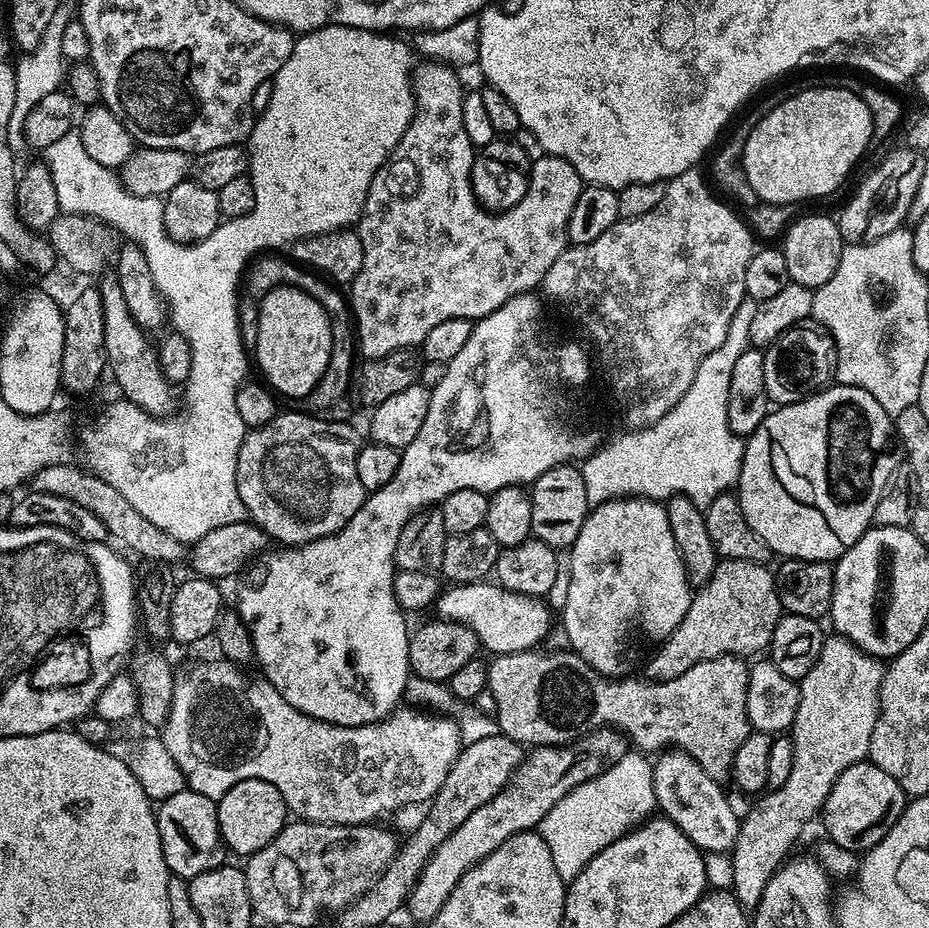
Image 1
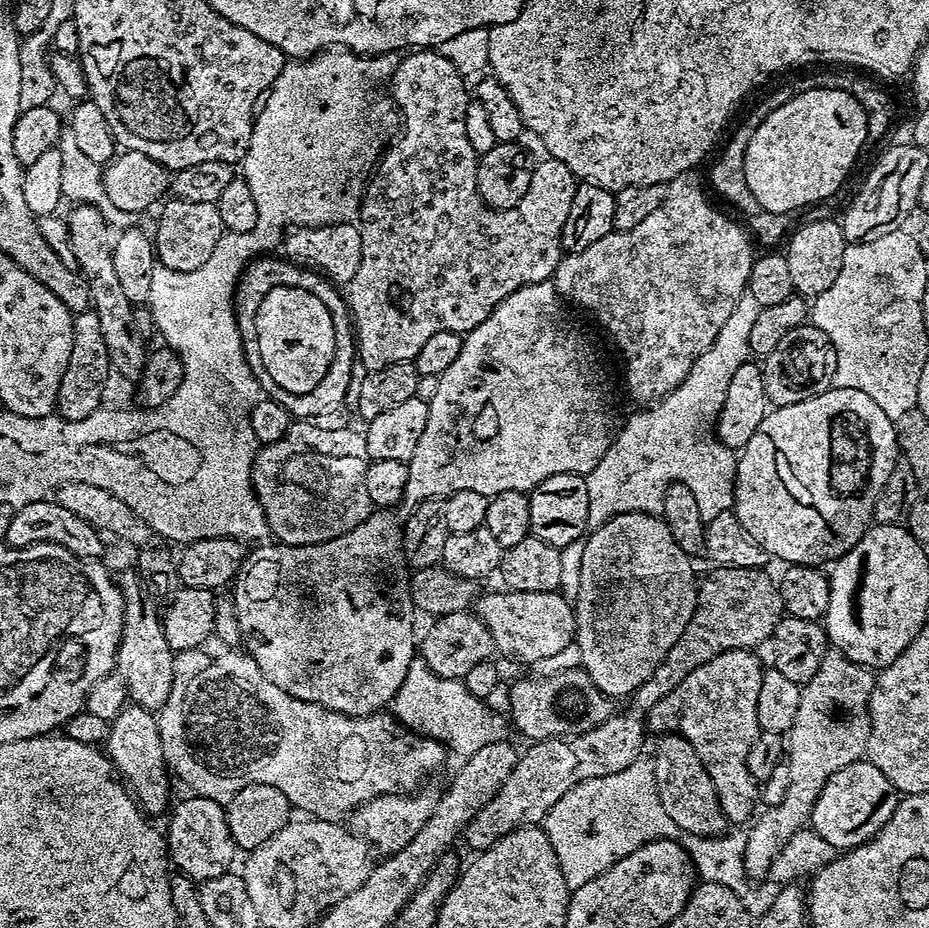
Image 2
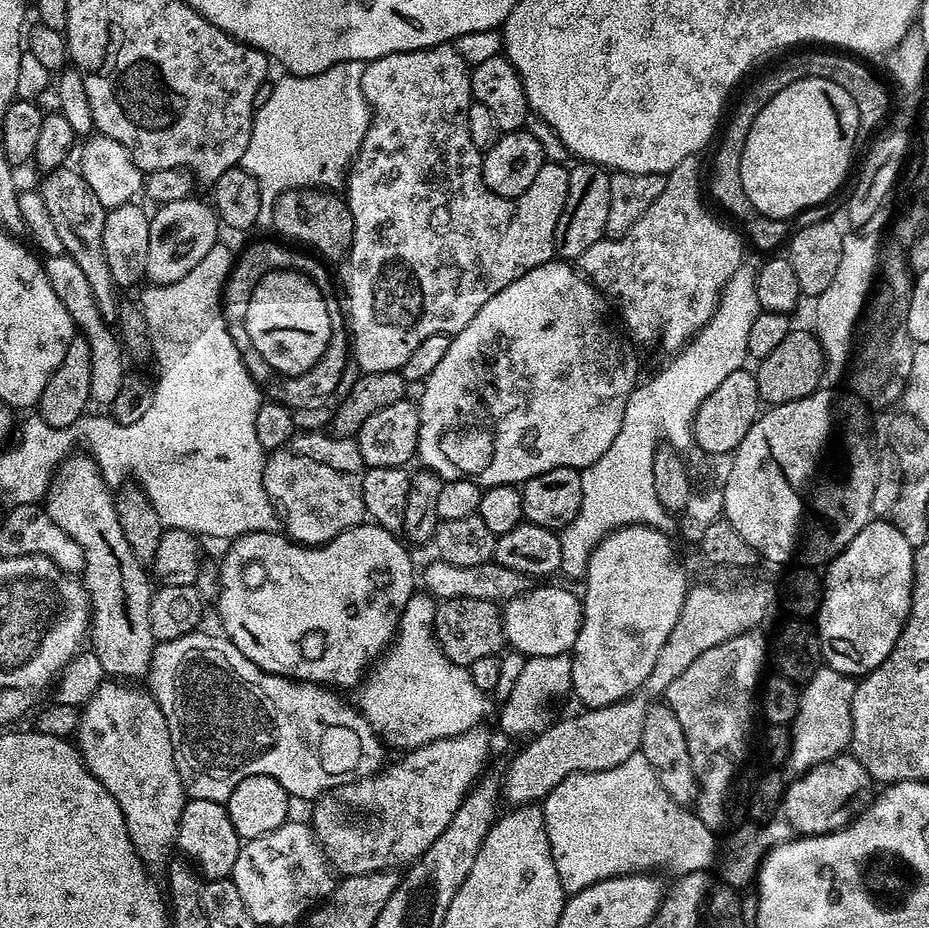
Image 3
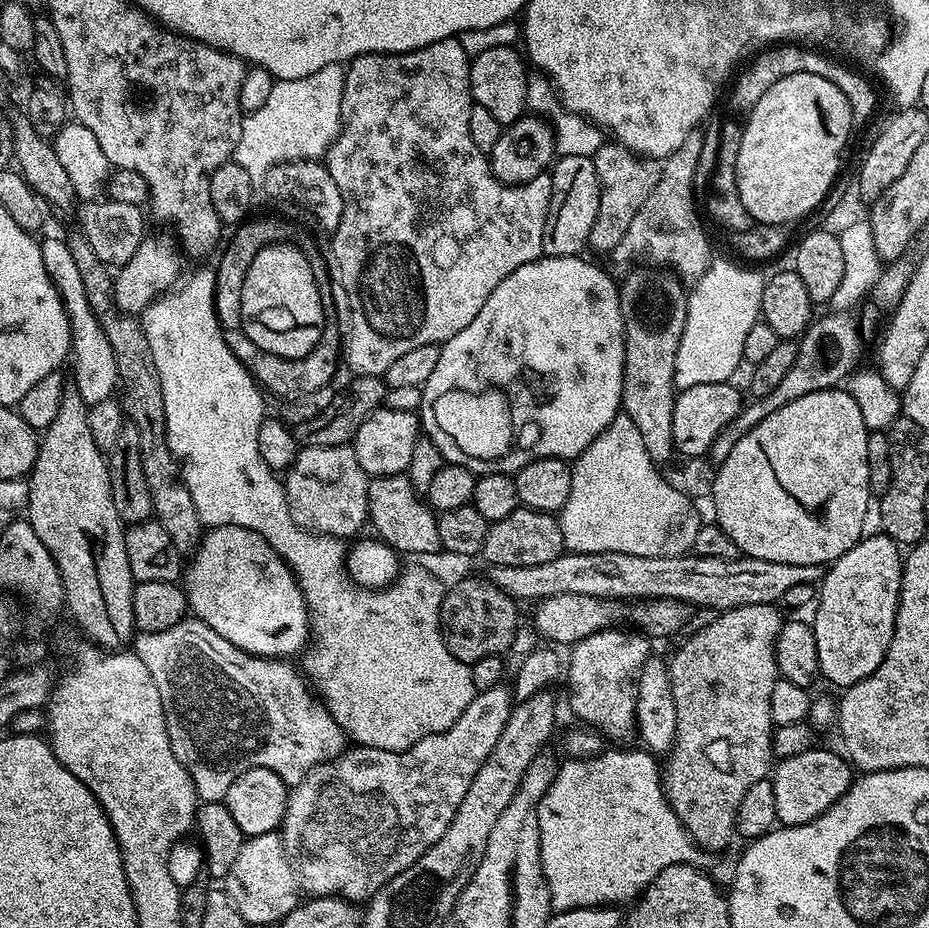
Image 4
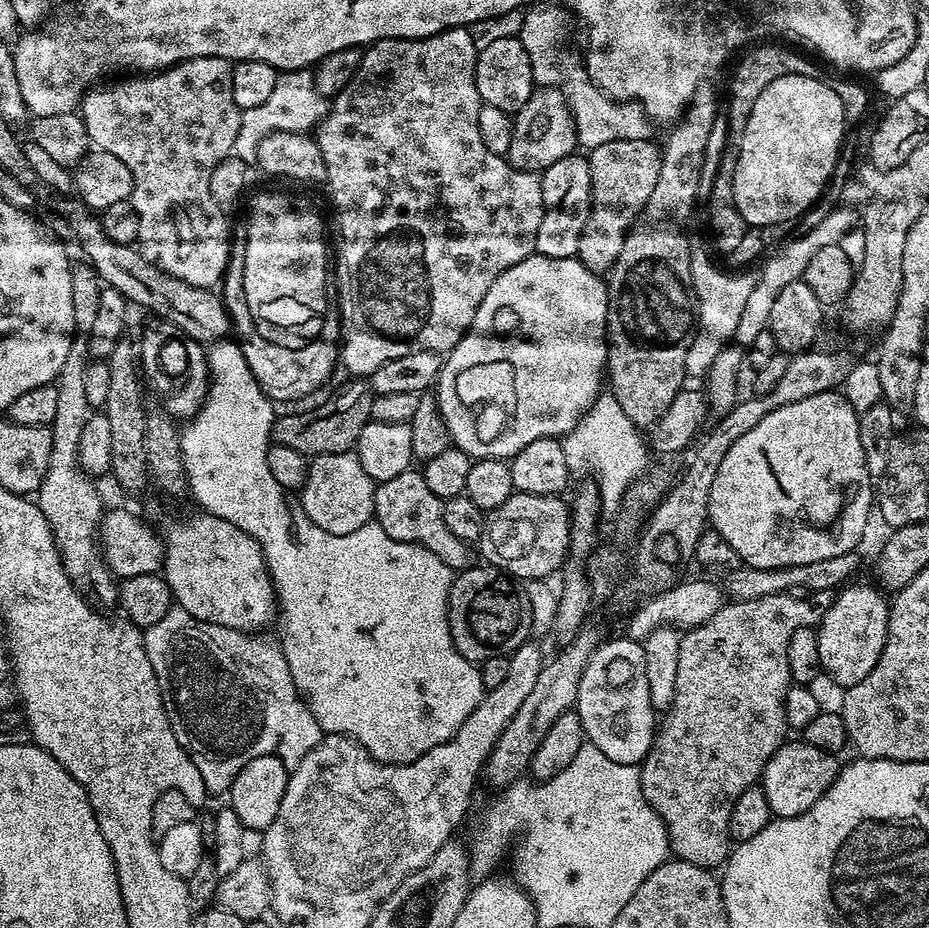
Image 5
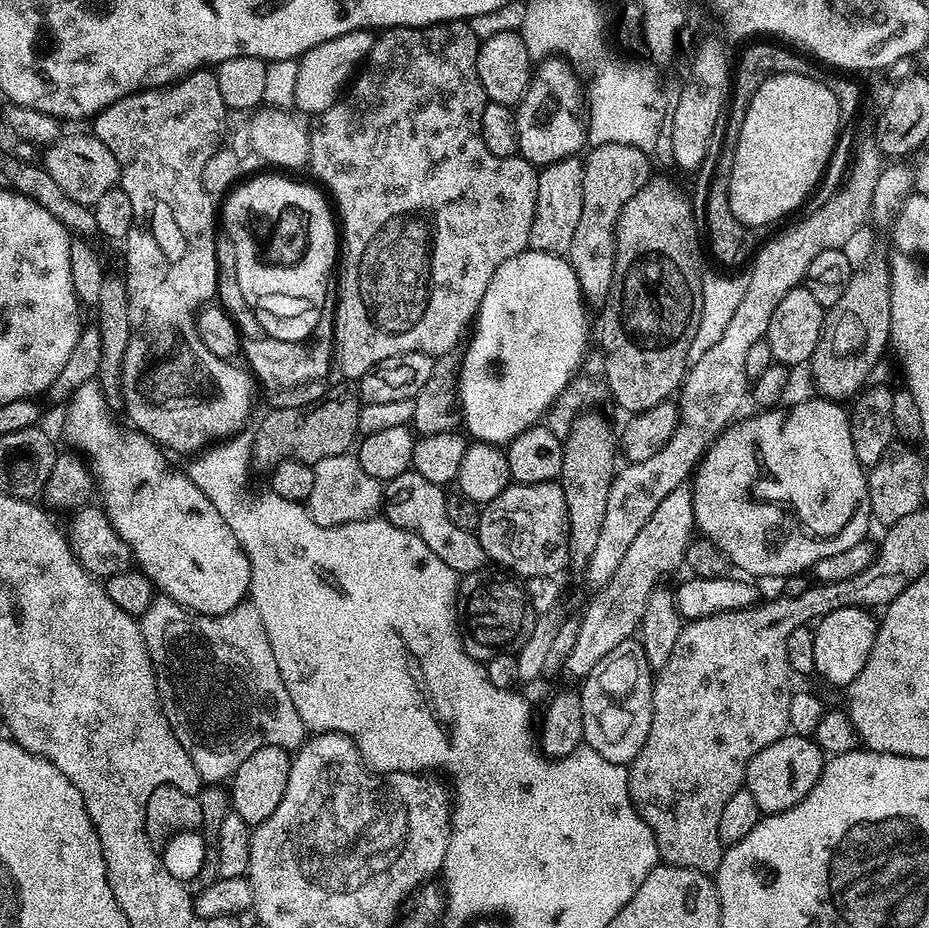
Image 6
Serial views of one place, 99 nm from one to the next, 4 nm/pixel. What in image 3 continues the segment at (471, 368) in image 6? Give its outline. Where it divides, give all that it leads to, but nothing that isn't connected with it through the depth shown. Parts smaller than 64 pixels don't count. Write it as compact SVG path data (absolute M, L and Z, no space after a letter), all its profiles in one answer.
M568 262L543 264L522 274L522 278L510 282L510 286L497 290L488 299L486 306L482 306L482 310L474 314L472 321L449 339L448 349L442 362L438 362L438 366L434 366L434 370L428 375L426 395L418 402L420 433L416 450L418 460L424 463L421 465L435 472L443 481L469 480L484 488L493 488L499 484L523 485L525 480L534 478L538 474L546 474L546 470L555 468L583 470L598 462L598 458L602 458L602 454L610 450L610 442L614 442L622 426L622 414L626 414L626 402L630 398L632 389L638 384L635 352L637 349L623 335L620 337L618 333L612 332L611 326L608 325L607 312L610 312L609 301Z

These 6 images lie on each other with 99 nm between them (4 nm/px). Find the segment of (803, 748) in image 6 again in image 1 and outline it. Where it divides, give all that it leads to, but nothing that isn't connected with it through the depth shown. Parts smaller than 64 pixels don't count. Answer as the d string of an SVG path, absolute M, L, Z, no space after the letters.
M865 758L854 766L842 770L838 782L830 790L822 809L822 821L827 839L838 842L846 850L857 854L870 851L896 825L904 813L906 794L886 770L874 766Z

